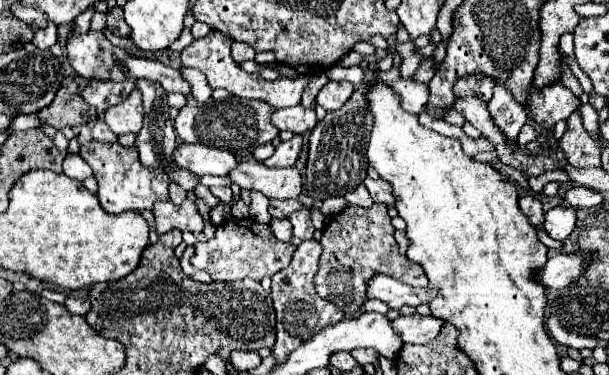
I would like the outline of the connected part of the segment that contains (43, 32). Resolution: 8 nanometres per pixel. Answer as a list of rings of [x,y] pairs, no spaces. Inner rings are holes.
[[[49,23],[45,29],[35,29],[33,41],[31,41],[37,49],[49,49],[51,45],[57,43],[57,25]]]

